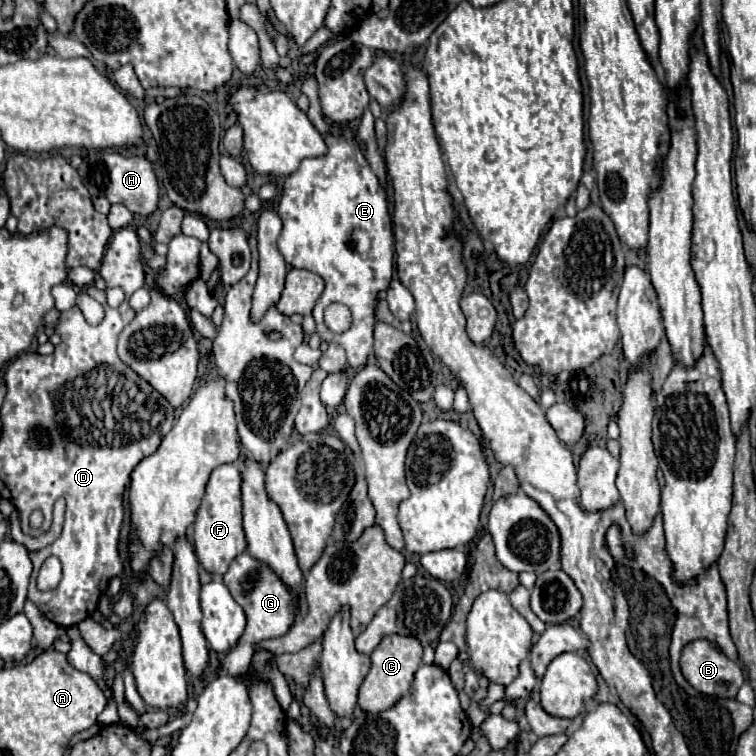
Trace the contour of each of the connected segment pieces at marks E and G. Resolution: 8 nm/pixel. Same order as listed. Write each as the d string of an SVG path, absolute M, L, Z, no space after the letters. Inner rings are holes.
M345 128L341 134L323 134L323 140L327 152L301 160L299 168L285 178L277 206L283 220L277 246L287 264L311 270L325 280L325 290L313 310L317 334L327 342L341 344L347 352L349 366L357 370L367 362L373 350L377 292L391 282L395 242L387 194L371 172L355 134ZM331 302L341 302L353 312L353 324L343 334L333 334L323 326L323 310Z
M247 552L237 556L231 562L229 572L223 576L223 582L229 588L233 600L243 608L243 612L247 616L247 628L243 632L243 638L239 640L239 644L235 648L229 650L229 654L223 660L223 670L221 670L221 672L237 676L237 674L243 674L243 670L249 668L255 644L259 644L263 640L285 636L289 632L289 628L293 626L293 622L297 618L299 596L271 570L269 564L253 558Z

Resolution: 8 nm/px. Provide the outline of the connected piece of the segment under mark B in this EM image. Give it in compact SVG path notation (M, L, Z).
M703 638L691 640L689 644L683 646L683 650L681 650L681 672L683 672L685 680L697 692L709 694L709 696L719 696L719 698L735 698L737 690L745 682L741 666L737 662L731 662L715 642L703 640Z

